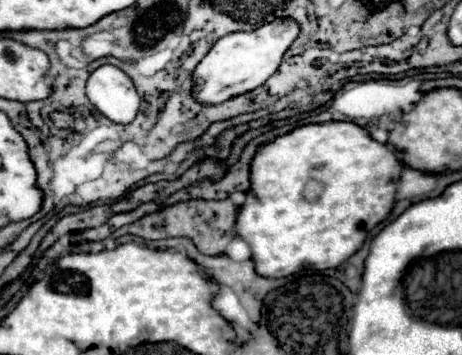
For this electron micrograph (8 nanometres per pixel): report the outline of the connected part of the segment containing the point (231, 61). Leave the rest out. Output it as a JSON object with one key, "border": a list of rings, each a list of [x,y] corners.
{"border":[[[274,20],[252,32],[232,32],[220,38],[210,52],[198,62],[192,76],[192,96],[198,104],[216,106],[240,94],[262,86],[280,66],[282,54],[298,36],[298,24],[290,20]]]}

